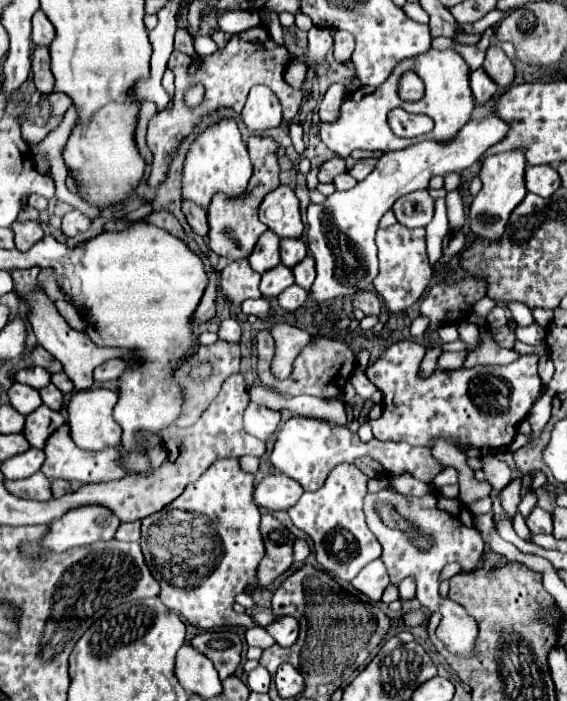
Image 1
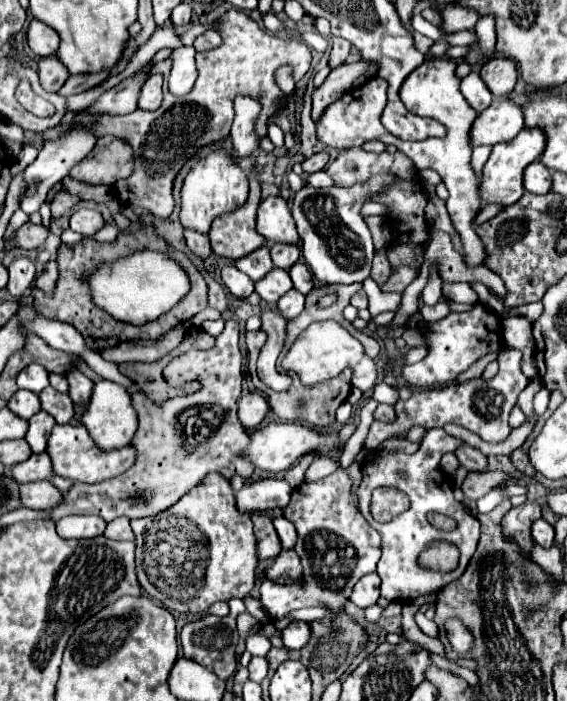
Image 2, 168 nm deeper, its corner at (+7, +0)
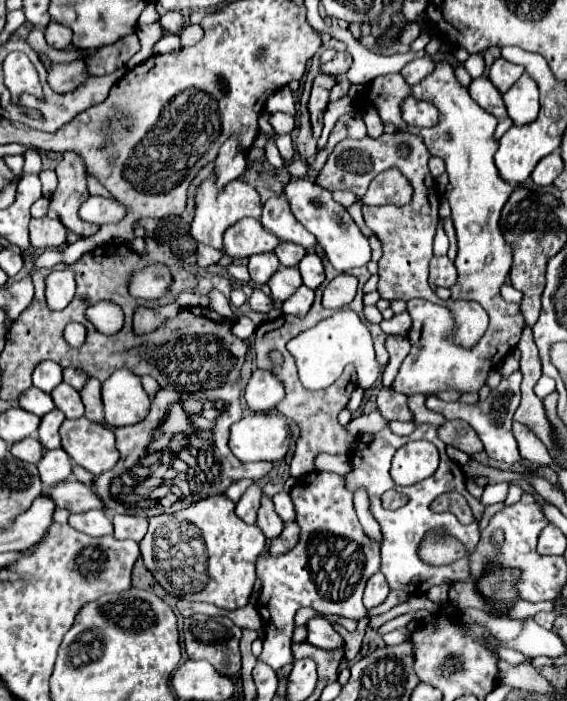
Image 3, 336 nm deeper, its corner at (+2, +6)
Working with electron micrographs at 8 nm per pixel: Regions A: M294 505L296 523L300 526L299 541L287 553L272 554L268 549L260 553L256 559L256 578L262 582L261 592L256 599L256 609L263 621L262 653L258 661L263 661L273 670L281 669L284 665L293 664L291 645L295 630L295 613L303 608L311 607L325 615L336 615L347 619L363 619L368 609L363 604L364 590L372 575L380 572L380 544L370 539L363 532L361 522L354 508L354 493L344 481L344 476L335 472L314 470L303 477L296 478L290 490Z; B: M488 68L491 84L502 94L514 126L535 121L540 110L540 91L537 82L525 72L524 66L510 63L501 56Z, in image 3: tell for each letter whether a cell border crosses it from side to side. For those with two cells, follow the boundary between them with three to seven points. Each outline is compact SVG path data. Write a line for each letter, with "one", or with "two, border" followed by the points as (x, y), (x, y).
A: one
B: two, border (524, 71), (514, 83), (502, 94)

